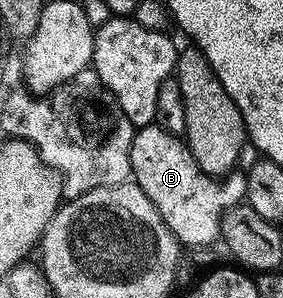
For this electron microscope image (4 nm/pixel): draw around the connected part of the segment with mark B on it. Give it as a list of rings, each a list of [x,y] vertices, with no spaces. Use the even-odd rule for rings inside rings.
[[[149,125],[141,127],[133,134],[132,148],[130,149],[130,165],[132,166],[131,178],[142,189],[142,193],[146,193],[146,197],[150,197],[150,201],[154,205],[154,209],[158,209],[158,213],[162,217],[162,221],[166,221],[166,225],[171,229],[172,235],[176,238],[176,242],[188,247],[208,247],[212,242],[217,242],[220,239],[220,222],[224,216],[224,212],[230,207],[235,207],[244,199],[246,193],[247,174],[243,170],[233,169],[223,176],[222,181],[219,178],[207,175],[202,169],[198,169],[198,161],[194,161],[194,157],[190,153],[187,142],[181,136],[171,135],[166,129],[162,129],[159,125]]]

